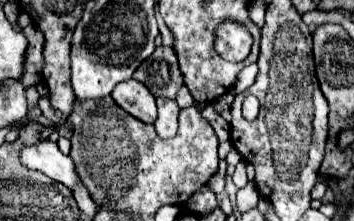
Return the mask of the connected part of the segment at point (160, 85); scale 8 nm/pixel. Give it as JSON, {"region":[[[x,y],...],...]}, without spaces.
{"region":[[[156,46],[152,56],[138,66],[134,78],[142,82],[154,96],[166,98],[174,98],[178,88],[184,84],[178,58],[168,46]]]}

